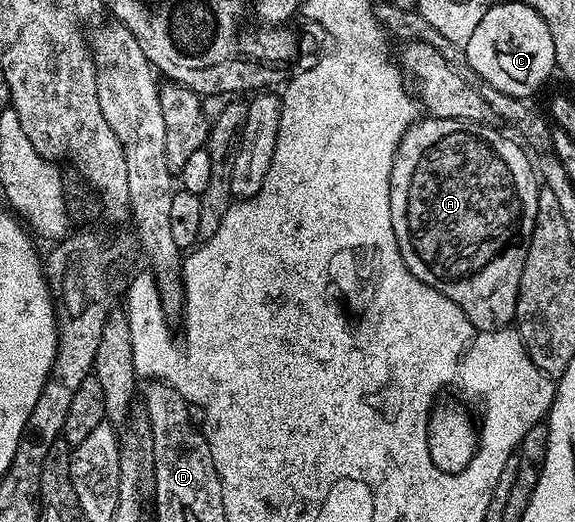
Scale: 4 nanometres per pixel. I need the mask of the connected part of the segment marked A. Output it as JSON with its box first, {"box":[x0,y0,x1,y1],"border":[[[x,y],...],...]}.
{"box":[391,117,539,330],"border":[[[422,117],[409,127],[409,131],[401,138],[399,148],[393,157],[391,168],[391,228],[395,228],[395,240],[399,244],[399,252],[403,256],[403,264],[423,284],[435,288],[447,300],[459,304],[463,312],[471,320],[477,330],[500,330],[508,327],[517,317],[517,293],[519,280],[523,276],[523,264],[527,260],[527,248],[531,244],[531,232],[535,228],[535,208],[537,207],[537,192],[539,178],[535,166],[529,163],[526,151],[520,145],[516,146],[509,138],[504,138],[497,130],[488,130],[488,125],[475,122],[456,122],[450,118]]]}

